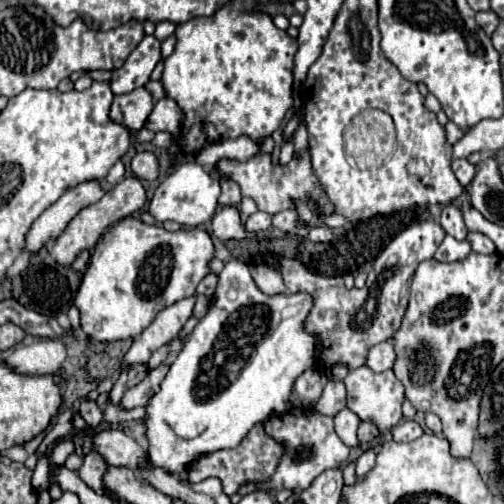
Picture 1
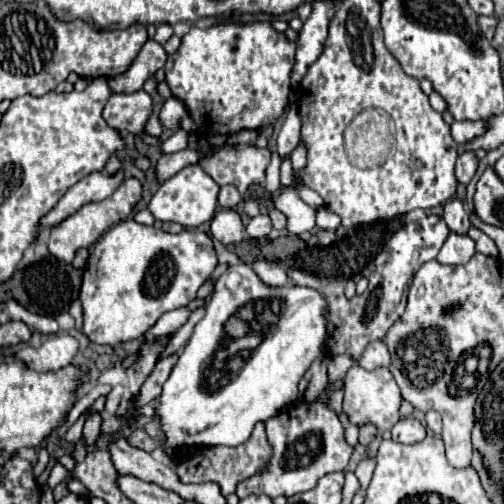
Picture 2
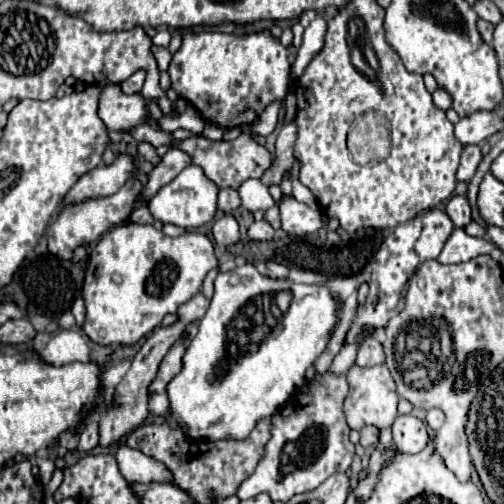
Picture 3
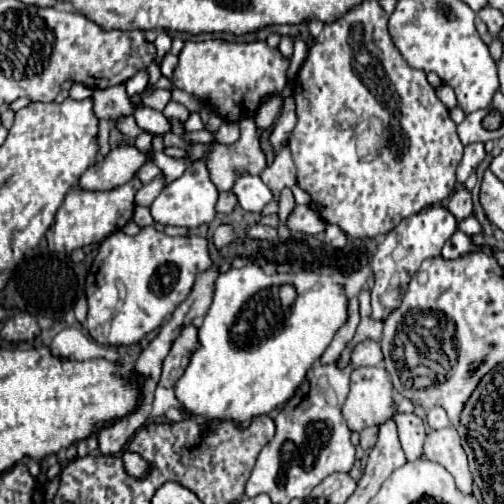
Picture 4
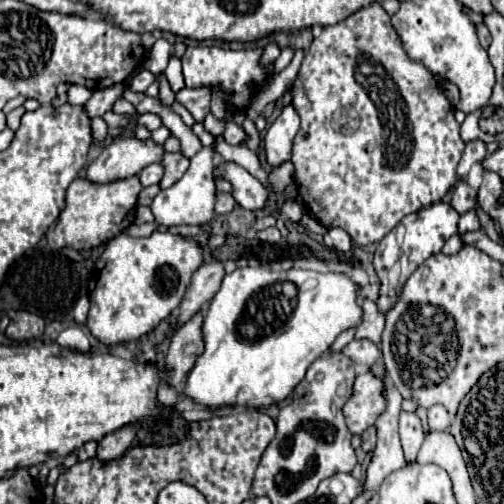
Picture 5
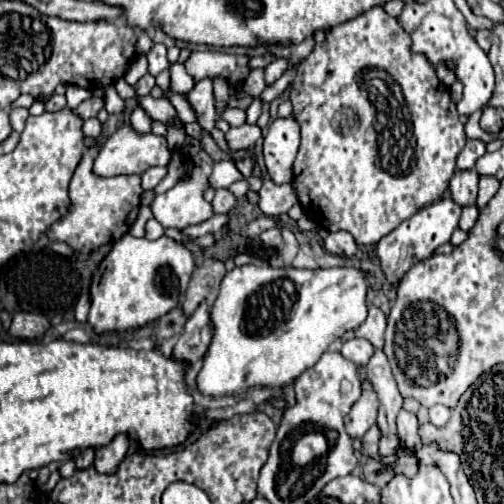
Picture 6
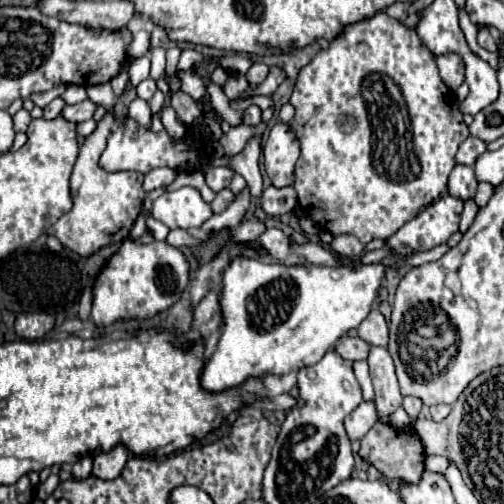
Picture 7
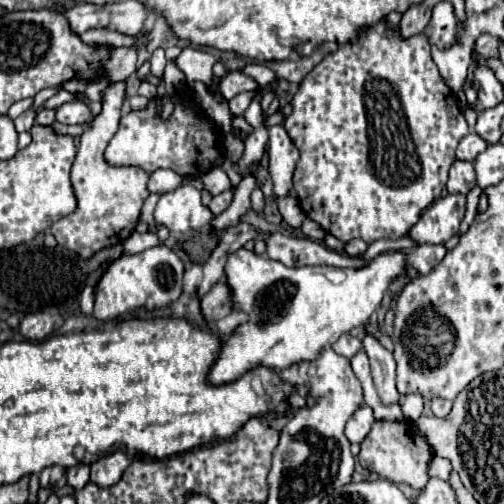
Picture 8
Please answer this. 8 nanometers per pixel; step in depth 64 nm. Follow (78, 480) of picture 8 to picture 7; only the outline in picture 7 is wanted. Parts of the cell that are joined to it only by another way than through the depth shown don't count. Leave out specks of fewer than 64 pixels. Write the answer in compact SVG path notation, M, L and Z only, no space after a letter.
M90 454L82 456L76 464L72 464L72 476L76 480L82 480L82 478L90 476L90 472L92 472L92 456Z

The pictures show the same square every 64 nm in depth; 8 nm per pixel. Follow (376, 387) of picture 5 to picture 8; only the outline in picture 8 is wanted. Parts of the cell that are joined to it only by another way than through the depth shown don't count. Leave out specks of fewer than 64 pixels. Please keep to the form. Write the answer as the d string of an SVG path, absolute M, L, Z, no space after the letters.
M362 404L352 416L350 420L346 422L346 438L350 442L362 442L366 438L366 434L370 432L372 424L376 422L374 414L372 414L372 408Z

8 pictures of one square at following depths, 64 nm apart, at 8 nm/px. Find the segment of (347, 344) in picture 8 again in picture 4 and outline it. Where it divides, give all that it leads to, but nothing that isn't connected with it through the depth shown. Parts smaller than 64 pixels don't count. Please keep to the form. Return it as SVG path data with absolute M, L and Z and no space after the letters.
M374 340L360 342L352 352L352 366L378 366L382 362L380 344Z

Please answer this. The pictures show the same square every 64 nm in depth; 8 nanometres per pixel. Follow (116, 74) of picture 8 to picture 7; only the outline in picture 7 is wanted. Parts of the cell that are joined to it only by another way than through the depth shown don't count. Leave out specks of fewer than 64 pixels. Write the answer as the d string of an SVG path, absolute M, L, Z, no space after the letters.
M128 58L128 62L126 62L124 68L122 68L122 72L120 72L116 78L112 78L112 82L110 82L116 96L122 96L124 90L126 90L126 84L128 84L128 66L130 66L130 62L132 62L132 58Z

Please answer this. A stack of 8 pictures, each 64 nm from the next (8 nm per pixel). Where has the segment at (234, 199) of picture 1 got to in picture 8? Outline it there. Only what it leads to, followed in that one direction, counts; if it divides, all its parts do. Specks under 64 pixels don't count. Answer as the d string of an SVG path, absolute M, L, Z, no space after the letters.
M226 190L226 192L222 192L222 194L218 194L218 196L212 198L210 210L218 216L218 214L222 214L230 206L230 202L232 202L232 190Z

